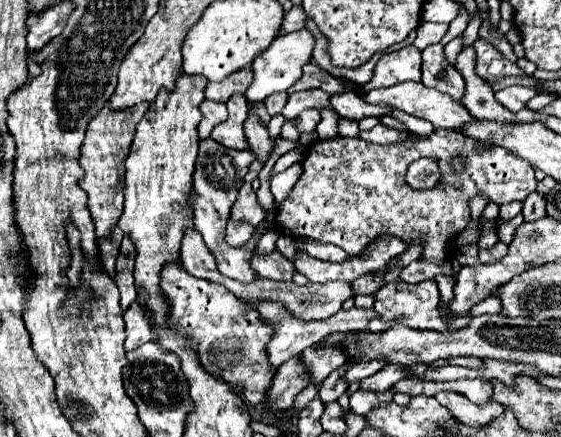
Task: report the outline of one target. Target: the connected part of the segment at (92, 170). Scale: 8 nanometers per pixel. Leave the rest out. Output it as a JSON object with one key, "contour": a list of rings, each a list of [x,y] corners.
{"contour":[[[110,102],[90,120],[86,138],[82,144],[80,166],[84,170],[84,178],[78,180],[80,188],[88,194],[88,208],[92,214],[92,222],[96,226],[96,236],[108,236],[110,228],[122,216],[124,206],[124,160],[130,152],[132,136],[136,132],[136,124],[142,120],[146,108],[150,104],[136,104],[124,110],[112,110]]]}

